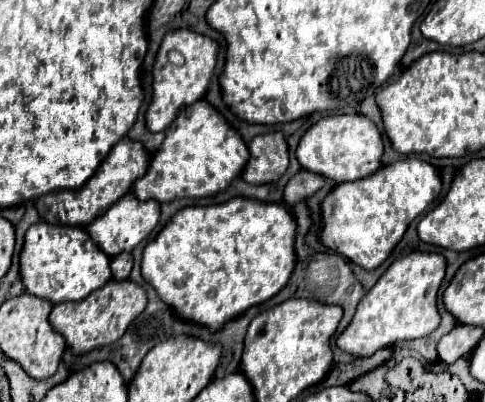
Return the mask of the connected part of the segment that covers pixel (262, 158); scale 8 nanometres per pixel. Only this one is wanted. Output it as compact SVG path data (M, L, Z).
M280 131L254 137L248 151L250 159L240 175L246 183L272 183L284 175L288 167L288 145Z

